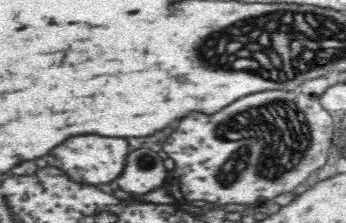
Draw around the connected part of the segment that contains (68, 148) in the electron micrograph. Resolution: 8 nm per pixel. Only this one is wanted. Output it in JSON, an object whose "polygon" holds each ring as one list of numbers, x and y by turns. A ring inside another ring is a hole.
{"polygon":[[79,136,71,138,71,142,63,142,59,150,53,150,47,154,47,162,55,168,59,168,71,182,75,184,107,184,107,182,117,182,119,174,125,168,129,154,129,144,125,138,99,138,99,136]]}

